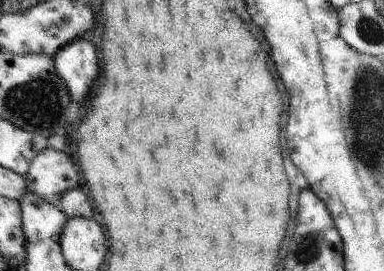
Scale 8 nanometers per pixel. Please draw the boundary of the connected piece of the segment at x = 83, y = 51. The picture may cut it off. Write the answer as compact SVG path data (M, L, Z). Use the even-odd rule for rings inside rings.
M77 39L65 49L60 49L53 61L57 75L69 89L71 101L83 105L87 93L93 89L99 77L99 59L95 47L85 39Z

